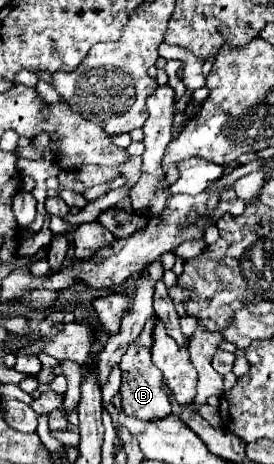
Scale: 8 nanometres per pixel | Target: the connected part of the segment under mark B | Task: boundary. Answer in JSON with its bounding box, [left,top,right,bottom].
[121,317,171,421]

